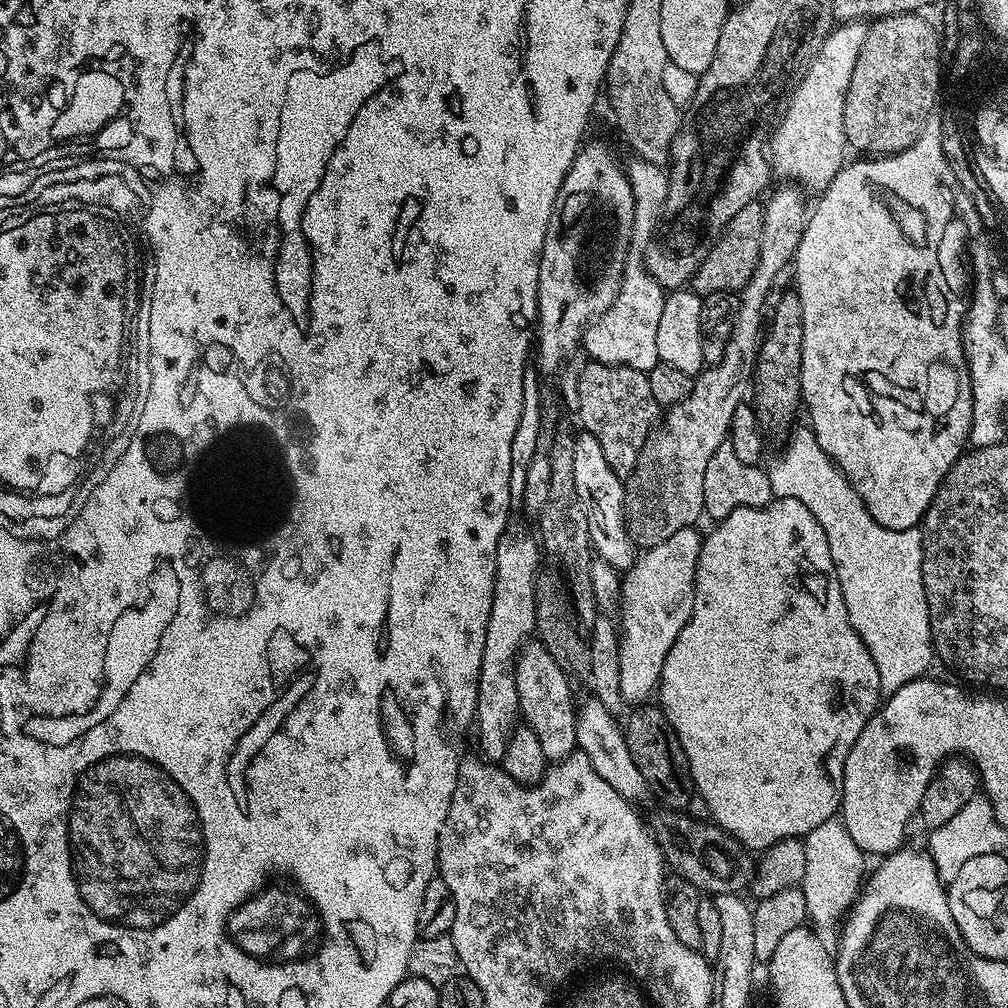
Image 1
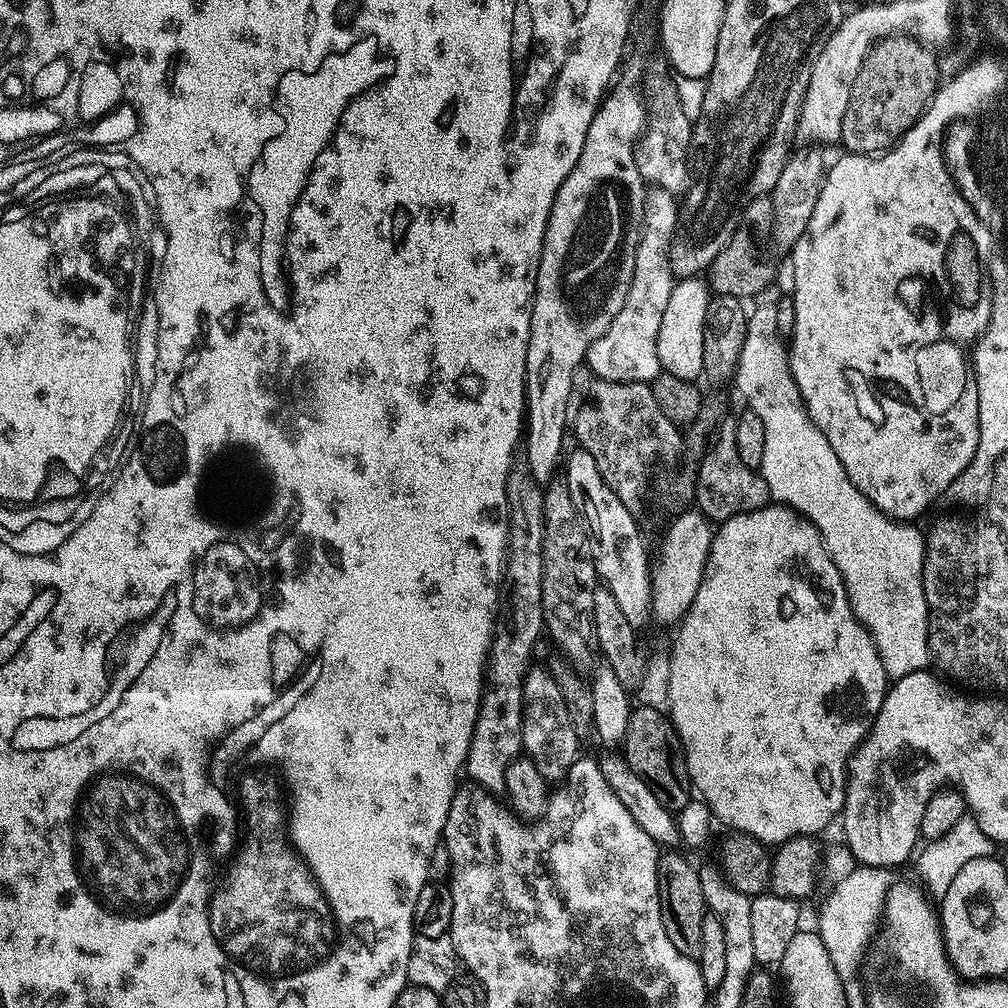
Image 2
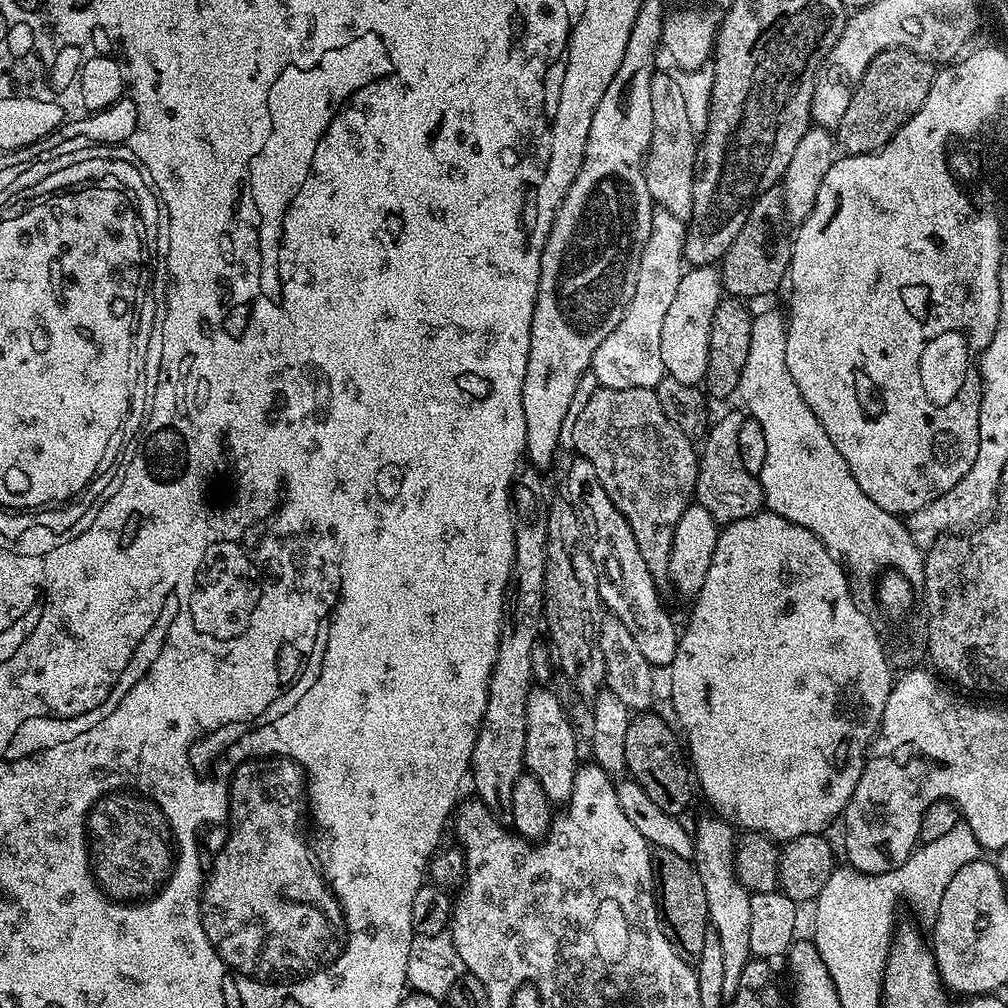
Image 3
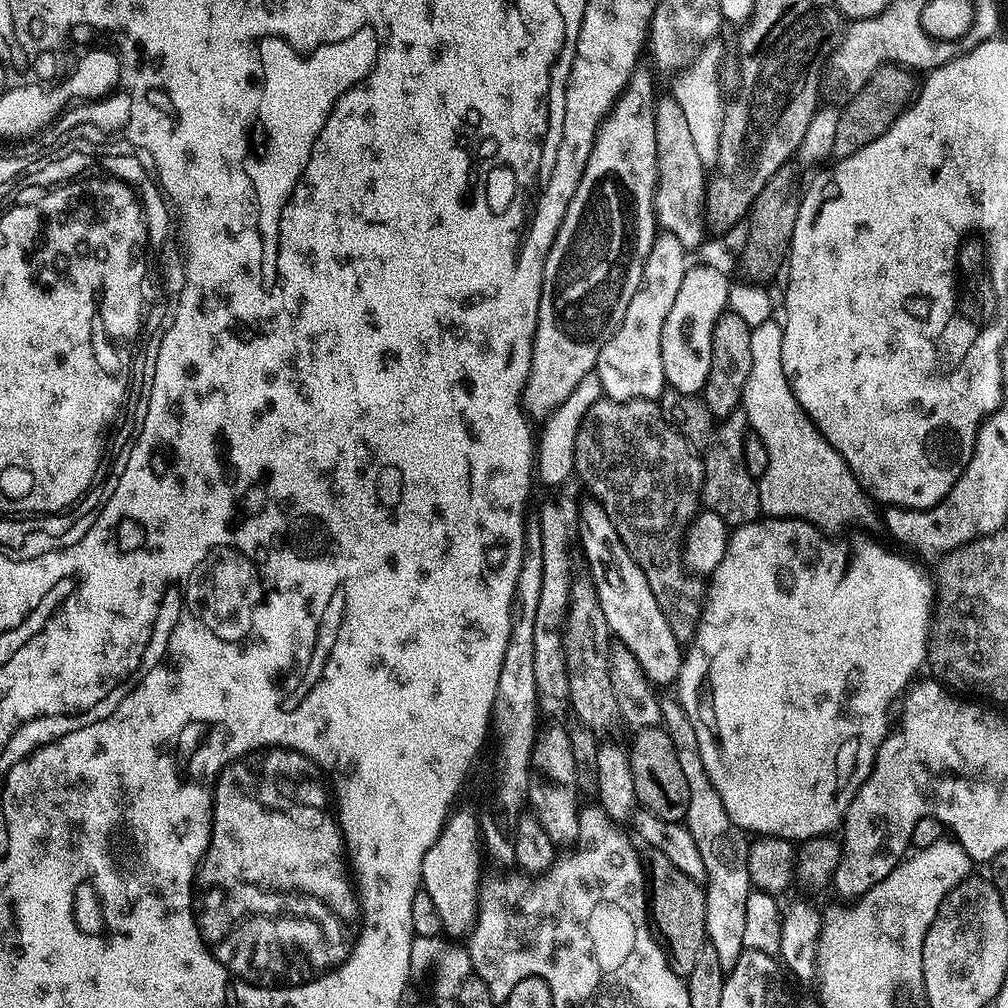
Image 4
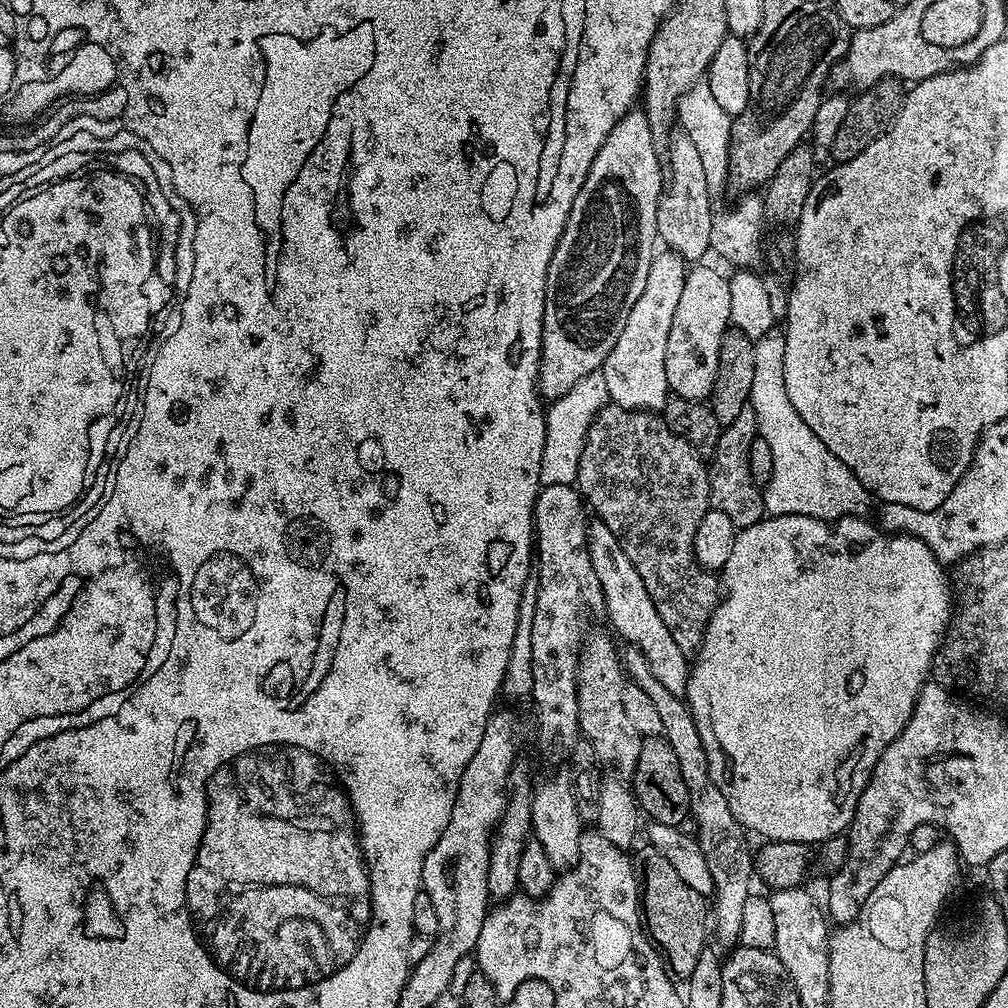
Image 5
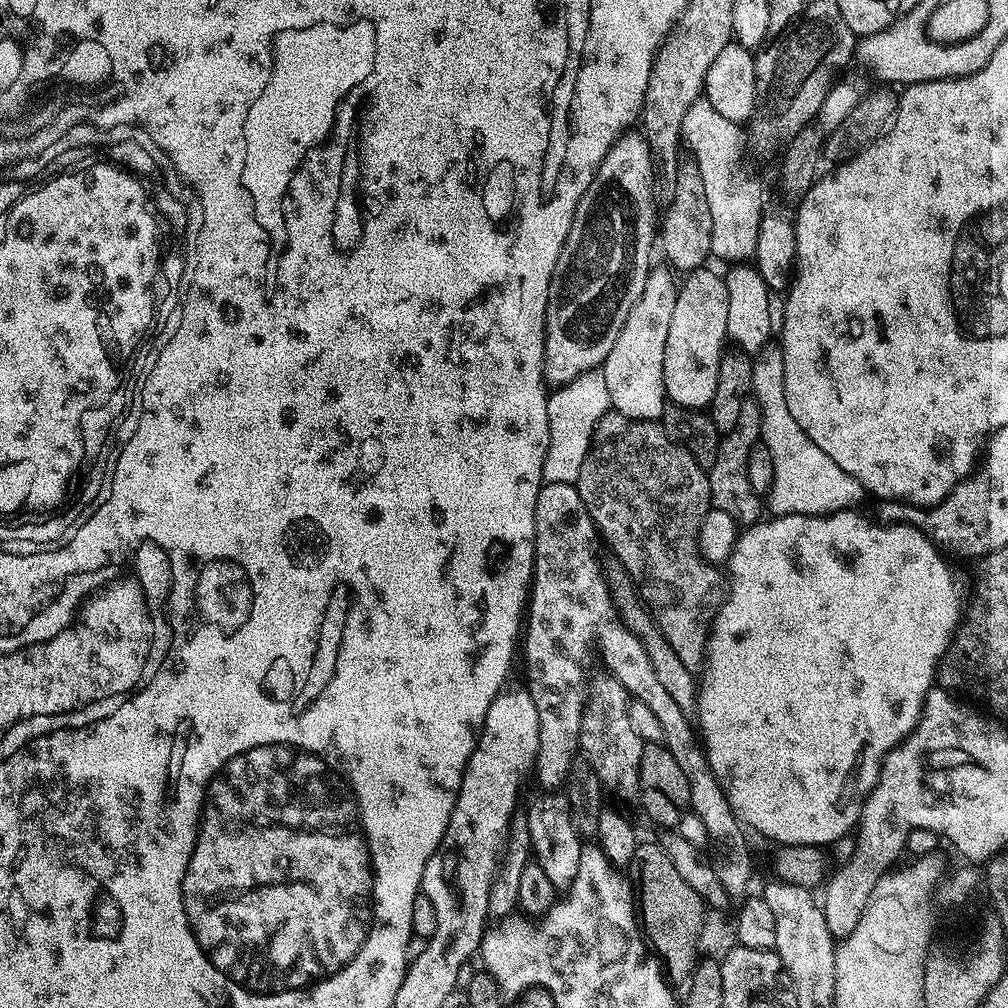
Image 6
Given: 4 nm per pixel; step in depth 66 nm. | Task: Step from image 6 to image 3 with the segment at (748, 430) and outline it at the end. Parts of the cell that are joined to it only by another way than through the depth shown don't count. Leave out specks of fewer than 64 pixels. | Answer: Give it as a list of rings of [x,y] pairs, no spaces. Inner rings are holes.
[[[728,412],[717,424],[715,421],[703,437],[704,449],[701,447],[698,452],[700,469],[696,475],[694,500],[710,510],[720,526],[755,516],[765,507],[764,491],[760,489],[759,479],[746,470],[742,454],[738,451],[738,430],[742,430],[742,422],[746,419],[745,413],[740,412]]]

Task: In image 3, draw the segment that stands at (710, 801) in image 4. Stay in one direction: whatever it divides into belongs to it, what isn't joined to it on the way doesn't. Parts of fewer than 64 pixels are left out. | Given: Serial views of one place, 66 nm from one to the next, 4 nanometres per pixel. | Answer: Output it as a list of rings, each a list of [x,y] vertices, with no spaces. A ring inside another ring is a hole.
[[[719,815],[704,816],[694,827],[694,863],[700,871],[702,886],[706,890],[706,906],[709,921],[719,935],[722,945],[722,963],[725,977],[722,990],[725,999],[730,1000],[740,988],[742,970],[752,958],[750,946],[750,893],[743,888],[736,877],[737,833],[733,825]]]

